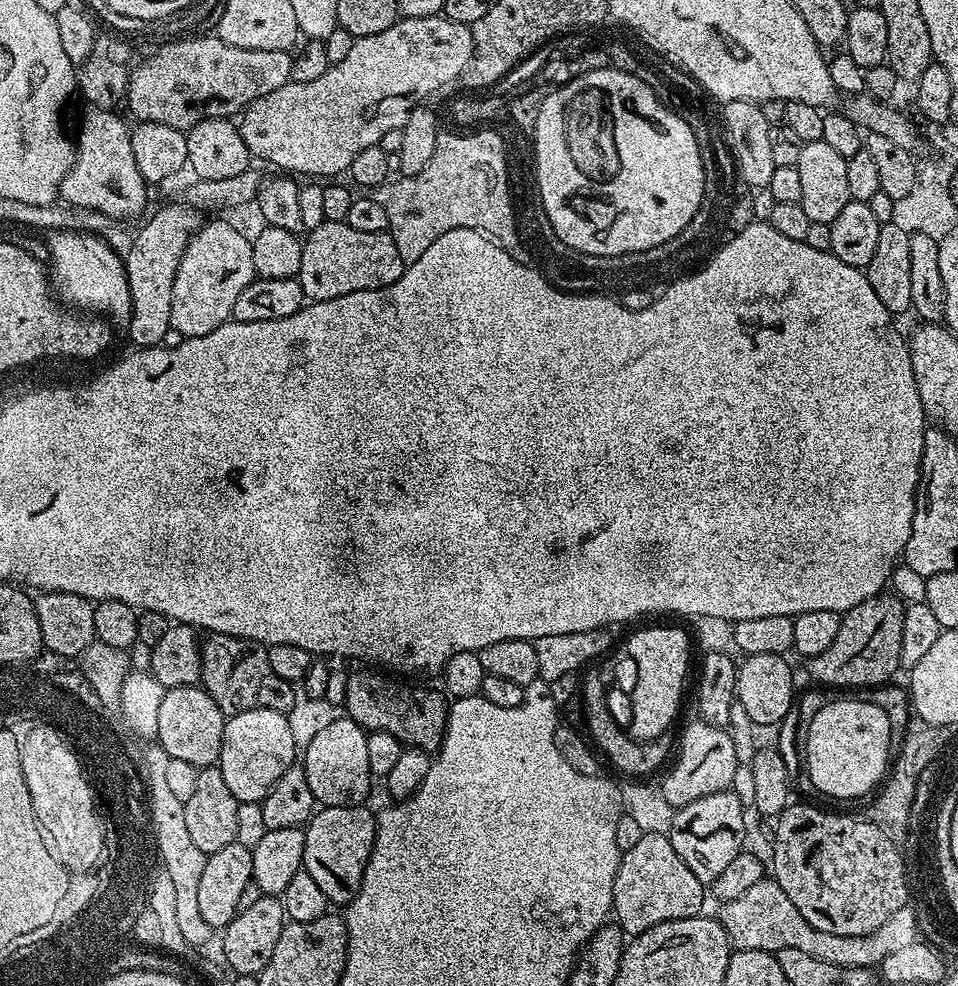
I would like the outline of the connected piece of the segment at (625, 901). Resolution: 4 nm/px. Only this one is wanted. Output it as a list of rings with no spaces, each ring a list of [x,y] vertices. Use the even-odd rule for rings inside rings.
[[[645,831],[642,838],[630,850],[620,854],[618,874],[614,874],[614,898],[612,899],[612,916],[625,937],[631,938],[650,930],[650,926],[658,926],[662,922],[674,922],[678,918],[694,918],[705,911],[706,886],[694,878],[694,870],[678,858],[678,850],[668,841],[663,831]]]

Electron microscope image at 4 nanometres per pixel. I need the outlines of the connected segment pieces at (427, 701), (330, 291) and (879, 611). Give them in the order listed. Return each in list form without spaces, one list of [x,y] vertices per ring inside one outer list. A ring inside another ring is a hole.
[[[379,671],[376,672],[356,672],[348,676],[343,711],[368,732],[389,732],[409,748],[435,753],[444,740],[448,721],[449,701],[445,693],[435,692],[432,688],[415,688],[412,682],[399,684],[396,680],[379,676],[384,675]]]
[[[325,220],[322,226],[311,229],[303,237],[302,266],[298,279],[309,301],[329,300],[342,298],[342,294],[354,294],[358,290],[378,290],[390,286],[398,282],[398,278],[402,278],[405,267],[402,254],[398,254],[398,246],[394,246],[394,238],[387,232],[365,234],[354,230],[354,226],[343,220]]]
[[[888,595],[866,598],[866,602],[858,602],[858,606],[841,615],[833,644],[807,661],[808,672],[817,685],[859,690],[889,683],[895,677],[892,675],[900,668],[902,618],[906,604],[899,595]]]

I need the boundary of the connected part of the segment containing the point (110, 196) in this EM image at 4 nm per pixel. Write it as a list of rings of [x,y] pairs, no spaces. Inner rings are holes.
[[[91,106],[85,109],[80,120],[80,133],[74,136],[72,165],[60,183],[59,199],[73,208],[101,212],[113,221],[136,216],[143,210],[150,188],[142,174],[138,174],[138,165],[134,163],[129,125],[124,125],[113,109]]]

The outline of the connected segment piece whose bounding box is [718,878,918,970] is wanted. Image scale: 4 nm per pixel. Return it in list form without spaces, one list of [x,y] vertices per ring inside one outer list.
[[[771,878],[758,881],[752,889],[744,891],[738,898],[723,901],[719,908],[720,925],[737,949],[762,950],[773,954],[778,950],[802,950],[802,954],[810,954],[810,958],[818,958],[818,962],[830,962],[830,966],[841,970],[875,969],[882,962],[882,958],[910,946],[910,942],[918,939],[918,912],[912,906],[897,912],[889,920],[889,924],[878,930],[870,930],[870,934],[855,936],[818,930],[810,926],[810,922],[806,922],[802,914],[798,914],[798,906],[794,906],[794,902],[786,898],[786,890],[782,890],[782,886],[778,886]]]

